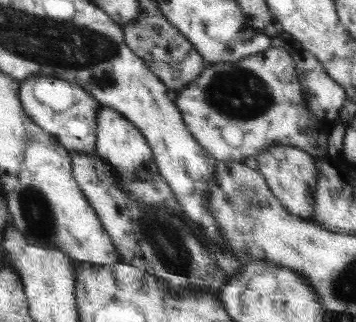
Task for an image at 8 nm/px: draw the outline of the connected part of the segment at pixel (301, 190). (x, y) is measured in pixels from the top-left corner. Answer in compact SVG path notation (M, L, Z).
M274 146L263 149L256 156L258 161L258 171L262 173L270 188L282 207L288 209L290 214L312 219L313 191L316 189L316 166L315 158L307 151L293 146Z

